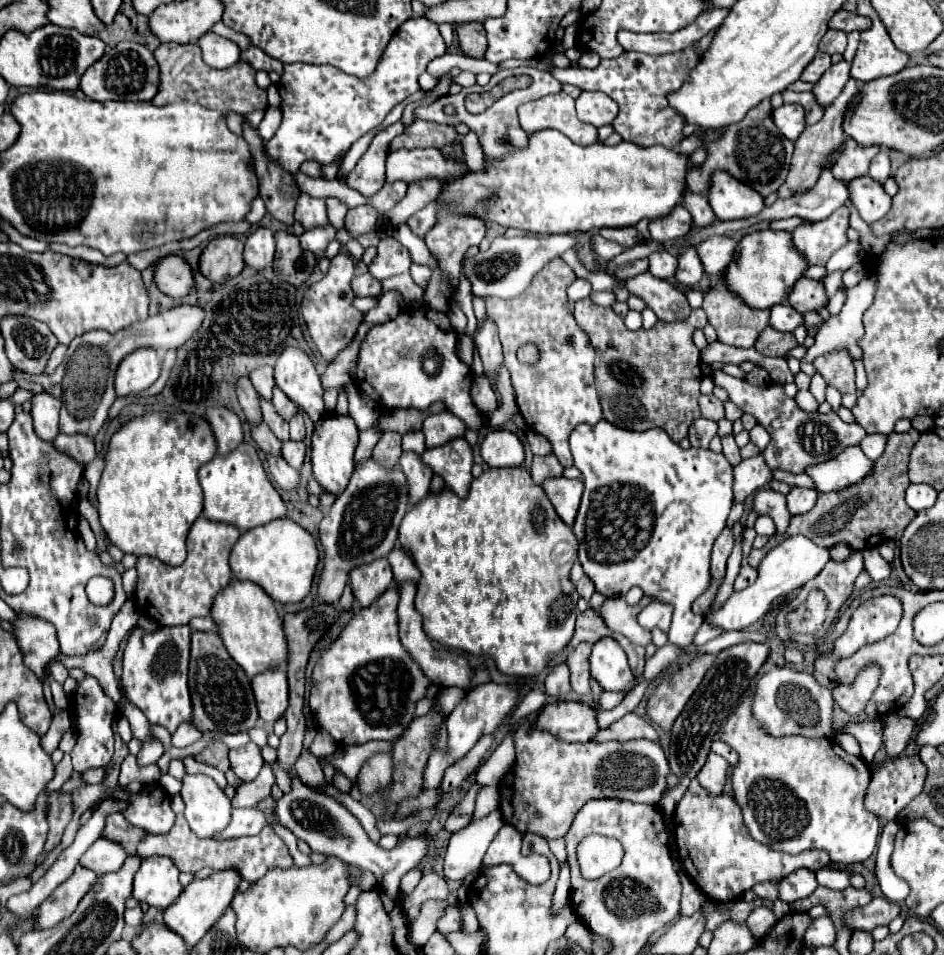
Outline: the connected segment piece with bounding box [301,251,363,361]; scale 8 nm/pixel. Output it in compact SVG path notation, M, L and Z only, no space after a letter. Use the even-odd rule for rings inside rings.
M341 251L335 257L331 257L327 275L319 283L313 283L307 287L303 303L301 303L303 319L307 321L309 333L325 361L333 361L335 355L351 343L359 323L363 321L363 313L351 305L351 299L353 299L351 279L353 279L353 259L349 253Z

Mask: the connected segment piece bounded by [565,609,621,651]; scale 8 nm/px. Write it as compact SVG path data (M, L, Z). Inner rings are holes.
M587 609L583 613L577 615L577 627L575 627L575 635L573 635L573 641L569 641L567 649L565 651L571 651L575 649L581 641L589 641L589 643L595 643L597 639L601 637L615 637L619 639L621 635L613 633L609 627L605 627L605 621L601 621L601 615L593 609Z

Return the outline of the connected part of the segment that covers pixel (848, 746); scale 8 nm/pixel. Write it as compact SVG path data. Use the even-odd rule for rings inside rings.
M837 735L837 741L839 741L839 745L841 745L849 755L855 755L855 757L861 755L861 749L857 747L857 739L855 739L853 735Z

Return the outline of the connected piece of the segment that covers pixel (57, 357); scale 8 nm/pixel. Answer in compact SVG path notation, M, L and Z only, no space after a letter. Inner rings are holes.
M57 343L57 347L55 347L55 349L53 349L53 353L51 353L51 359L49 359L49 365L47 365L45 373L53 373L53 371L57 369L57 365L63 361L63 355L65 355L65 351L67 351L67 345L63 345L63 343Z

